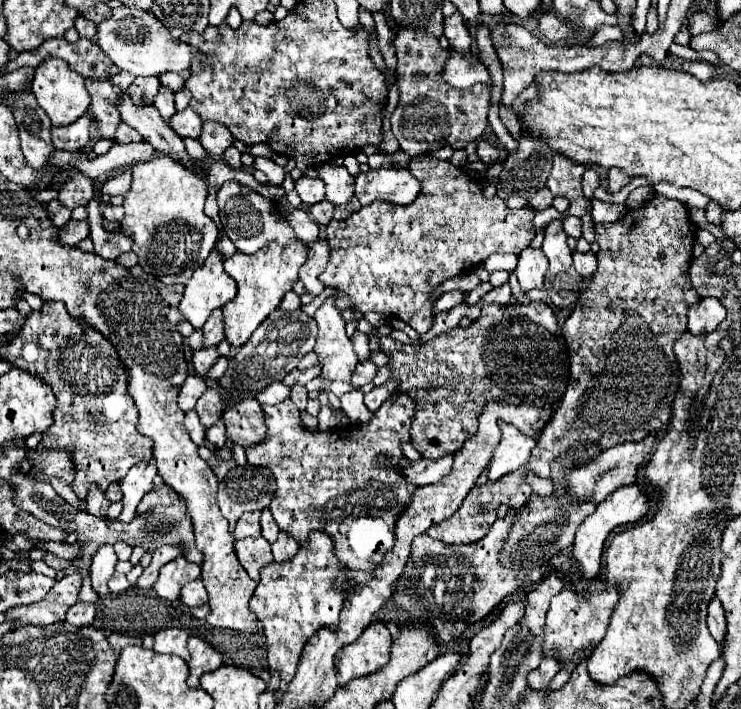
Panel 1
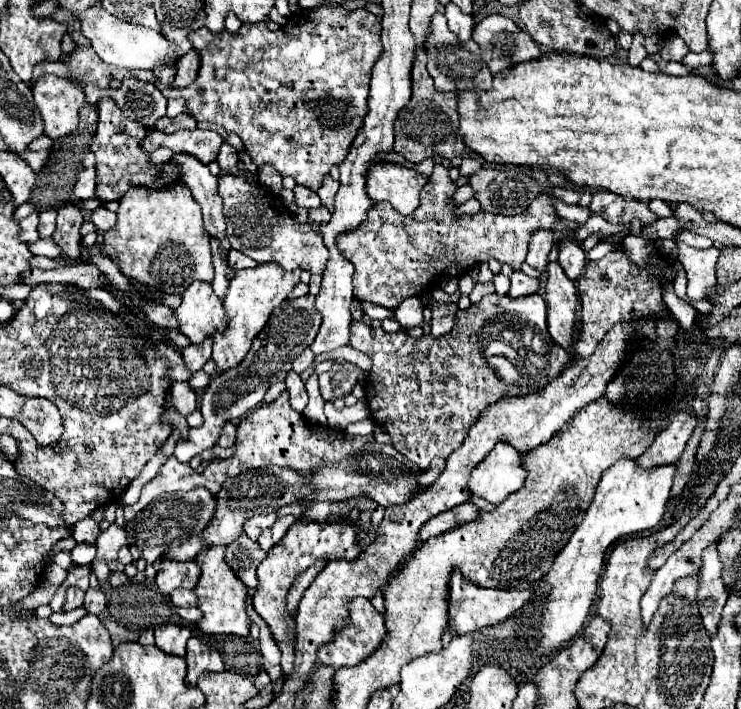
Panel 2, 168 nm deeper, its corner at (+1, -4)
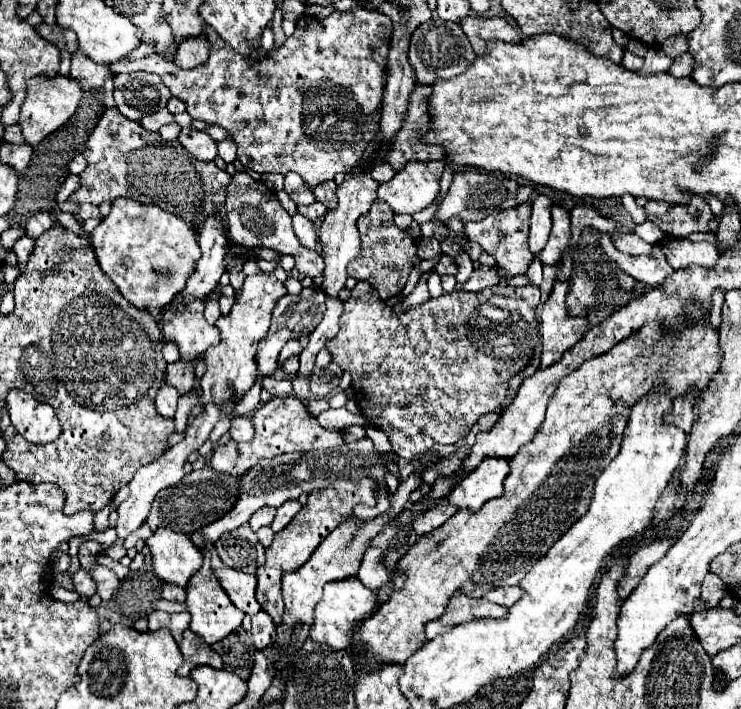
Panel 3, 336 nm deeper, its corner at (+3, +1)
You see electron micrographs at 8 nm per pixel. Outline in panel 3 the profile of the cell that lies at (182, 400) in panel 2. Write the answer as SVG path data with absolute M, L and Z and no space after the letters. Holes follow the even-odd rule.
M162 385L156 395L156 413L160 413L162 417L174 417L176 403L178 403L178 391L170 385Z

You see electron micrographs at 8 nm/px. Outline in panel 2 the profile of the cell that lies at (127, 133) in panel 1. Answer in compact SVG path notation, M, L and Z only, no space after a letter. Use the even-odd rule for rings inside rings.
M148 130L146 138L142 138L142 150L148 154L158 148L168 148L172 152L186 152L198 158L202 164L210 164L216 160L218 150L222 146L222 138L214 130L178 130L174 134L164 134L160 130Z

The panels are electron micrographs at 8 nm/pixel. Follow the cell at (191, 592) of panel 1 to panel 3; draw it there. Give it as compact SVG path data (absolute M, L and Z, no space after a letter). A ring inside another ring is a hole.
M164 583L162 585L162 597L168 601L176 601L176 603L184 603L186 601L186 591L178 585L172 583Z

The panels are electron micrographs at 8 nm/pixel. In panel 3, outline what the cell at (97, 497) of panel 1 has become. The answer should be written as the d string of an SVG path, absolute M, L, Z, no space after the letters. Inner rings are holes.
M92 541L90 545L80 545L78 549L78 559L80 559L80 569L92 569L96 565L96 555L104 551L102 545Z

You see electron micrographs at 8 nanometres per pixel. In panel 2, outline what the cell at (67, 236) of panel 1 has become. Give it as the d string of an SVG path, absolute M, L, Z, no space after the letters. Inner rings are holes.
M42 238L38 242L32 242L30 250L36 256L48 256L48 258L58 258L58 254L62 254L62 250L58 250L58 246L54 246L52 238Z

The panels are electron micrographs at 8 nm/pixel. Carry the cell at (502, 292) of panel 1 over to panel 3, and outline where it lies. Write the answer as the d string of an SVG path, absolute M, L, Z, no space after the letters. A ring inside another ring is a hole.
M539 255L538 257L535 257L534 263L530 265L530 269L528 269L528 279L534 283L534 285L538 285L540 281L543 279L543 265L540 261Z

